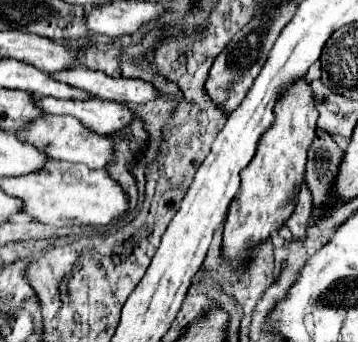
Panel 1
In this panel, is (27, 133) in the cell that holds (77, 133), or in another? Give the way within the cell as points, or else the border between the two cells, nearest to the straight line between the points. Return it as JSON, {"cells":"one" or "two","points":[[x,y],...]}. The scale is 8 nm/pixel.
{"cells":"one","points":[[67,133]]}

